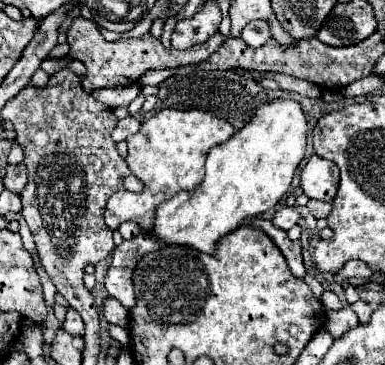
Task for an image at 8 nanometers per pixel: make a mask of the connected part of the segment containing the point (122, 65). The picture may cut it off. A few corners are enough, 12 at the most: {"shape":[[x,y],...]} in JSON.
{"shape":[[74,19],[70,55],[88,75],[82,87],[136,83],[150,69],[202,63],[218,31],[186,51],[152,35],[108,43],[94,21]]}

